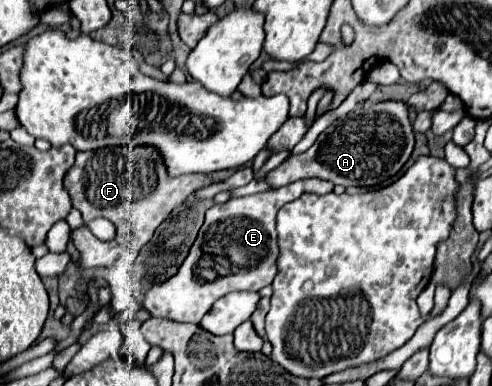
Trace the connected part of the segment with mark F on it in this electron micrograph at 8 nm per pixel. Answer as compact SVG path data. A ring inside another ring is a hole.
M105 146L99 150L87 150L87 152L77 152L75 166L67 172L65 176L65 188L73 200L73 206L83 214L83 226L71 232L71 240L75 248L79 250L79 264L83 268L97 268L97 266L113 266L118 258L126 256L126 260L134 259L140 250L151 240L153 232L159 228L159 224L181 204L189 198L199 188L211 186L213 180L207 174L189 174L189 176L169 176L167 166L163 162L163 156L157 152L153 146ZM97 216L103 216L111 220L117 228L117 236L111 242L103 242L95 238L89 230L89 222L95 220Z

